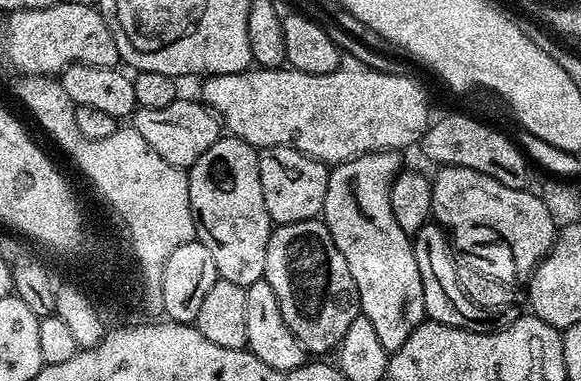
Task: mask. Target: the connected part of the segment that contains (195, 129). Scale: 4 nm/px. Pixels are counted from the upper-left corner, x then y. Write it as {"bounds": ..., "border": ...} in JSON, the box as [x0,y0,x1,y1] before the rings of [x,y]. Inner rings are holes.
{"bounds":[131,99,223,170],"border":[[[178,99],[165,107],[138,108],[131,118],[131,128],[139,131],[139,135],[143,135],[143,139],[147,139],[147,143],[151,143],[151,147],[155,147],[155,151],[167,159],[167,163],[183,170],[194,165],[199,155],[203,155],[203,151],[207,151],[207,147],[211,147],[211,143],[223,135],[223,126],[217,114],[197,99]]]}

